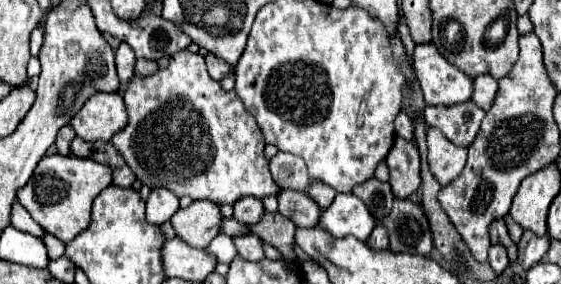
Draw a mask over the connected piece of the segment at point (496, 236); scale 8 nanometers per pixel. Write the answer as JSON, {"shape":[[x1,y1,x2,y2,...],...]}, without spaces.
{"shape":[[497,220,491,224,489,228,489,236,491,236,491,244,501,244,507,248,507,254,509,254,509,260,511,264,517,260,517,244,511,242,509,234,507,234,507,228,505,228,505,222,503,220]]}

